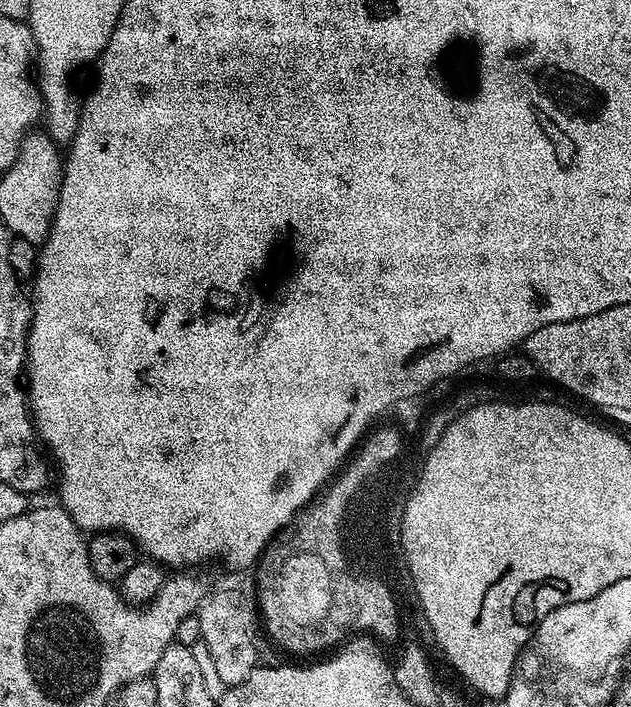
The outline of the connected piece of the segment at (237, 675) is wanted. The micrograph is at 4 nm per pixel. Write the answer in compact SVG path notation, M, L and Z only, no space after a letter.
M220 588L204 597L203 604L198 609L200 620L199 639L206 642L214 667L222 678L225 686L238 682L246 682L250 674L257 668L255 658L255 644L258 639L258 609L253 597L239 592L236 588Z

